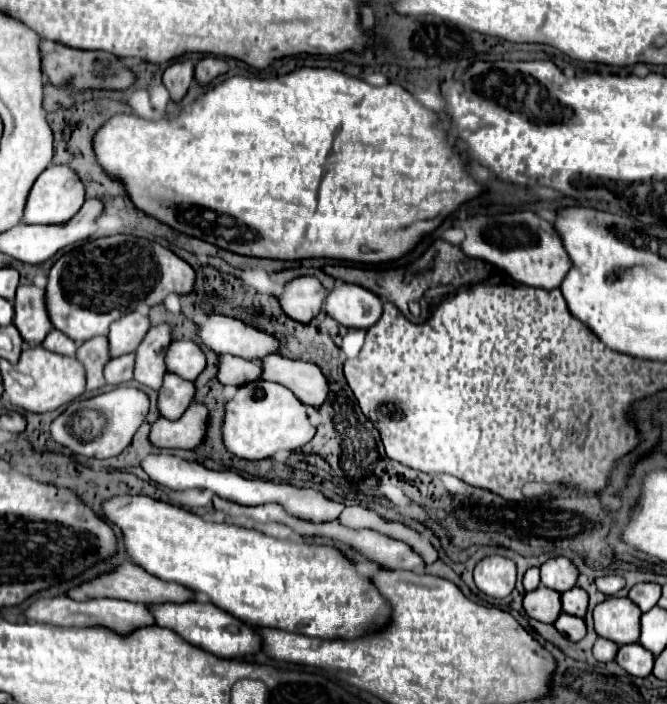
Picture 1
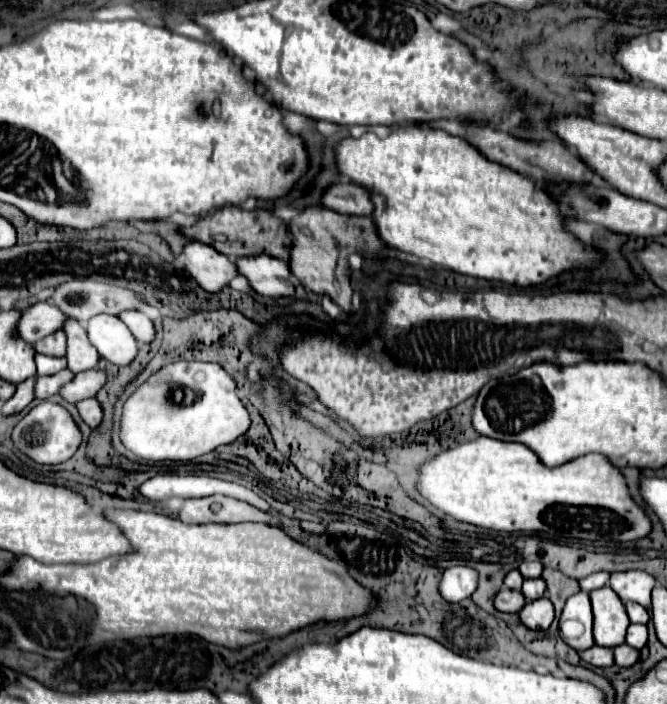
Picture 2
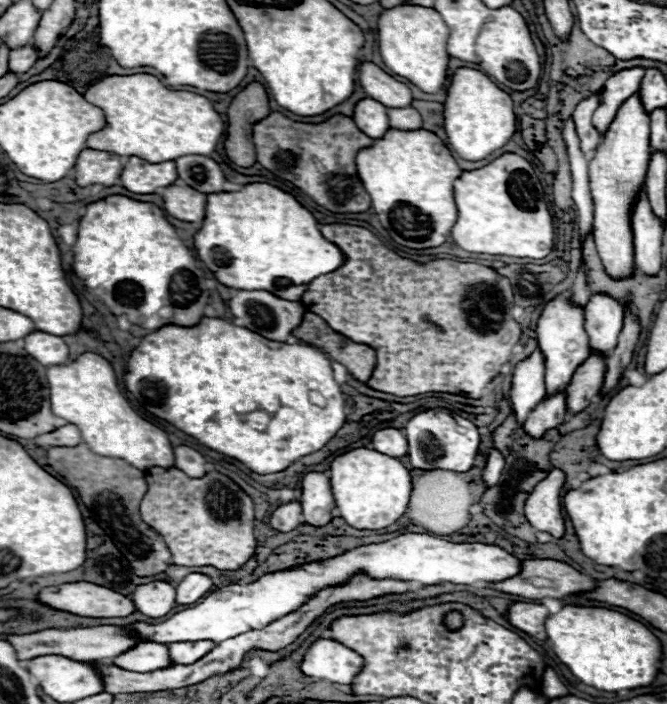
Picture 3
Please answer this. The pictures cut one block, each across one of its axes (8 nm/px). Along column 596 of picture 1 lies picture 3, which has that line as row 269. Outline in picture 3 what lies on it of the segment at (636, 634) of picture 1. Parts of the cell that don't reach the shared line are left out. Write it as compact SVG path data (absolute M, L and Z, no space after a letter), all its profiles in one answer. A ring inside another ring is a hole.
M638 92L624 102L614 122L610 124L602 146L594 152L588 164L590 192L594 200L594 242L604 270L610 278L628 278L634 268L634 242L632 242L632 206L644 186L650 162L650 116L644 112Z

